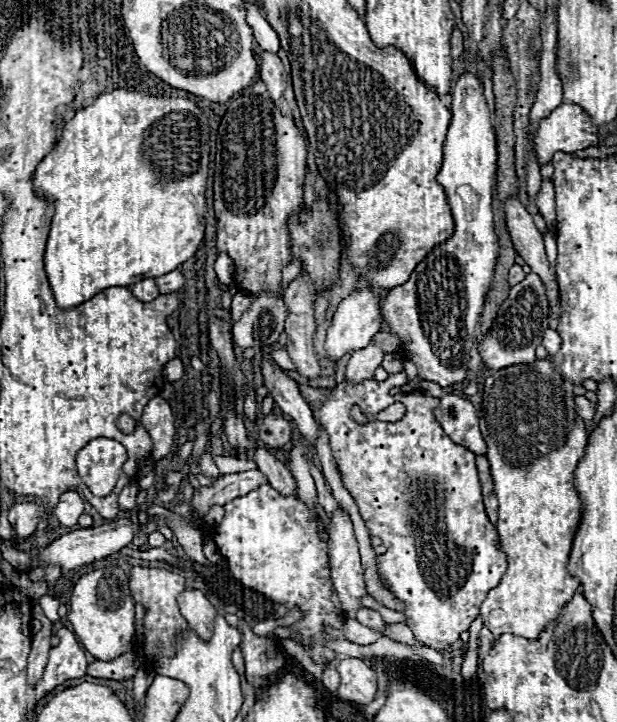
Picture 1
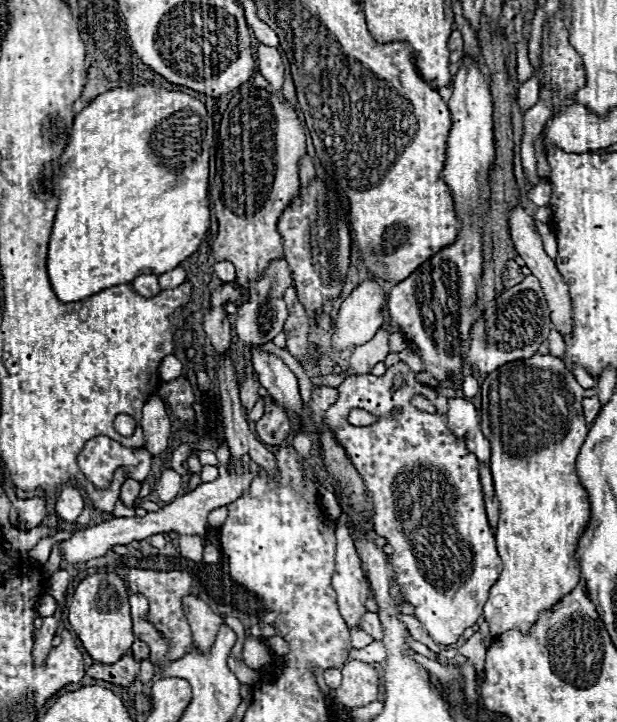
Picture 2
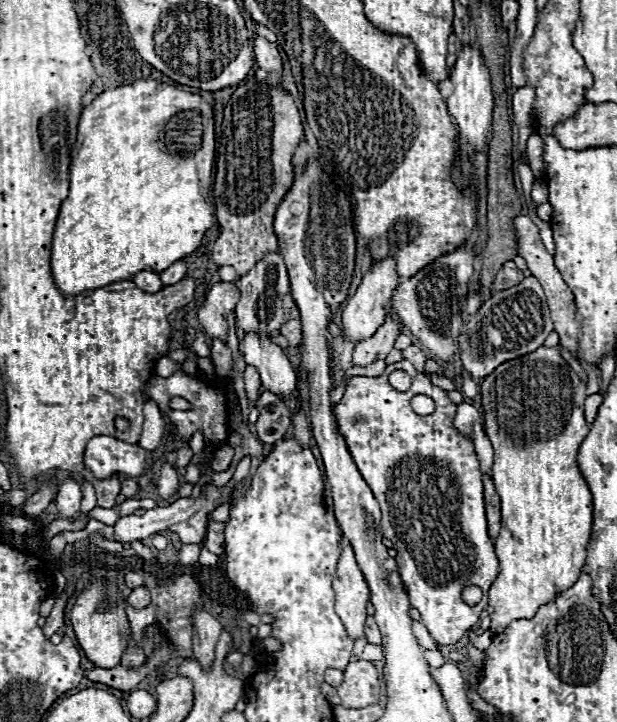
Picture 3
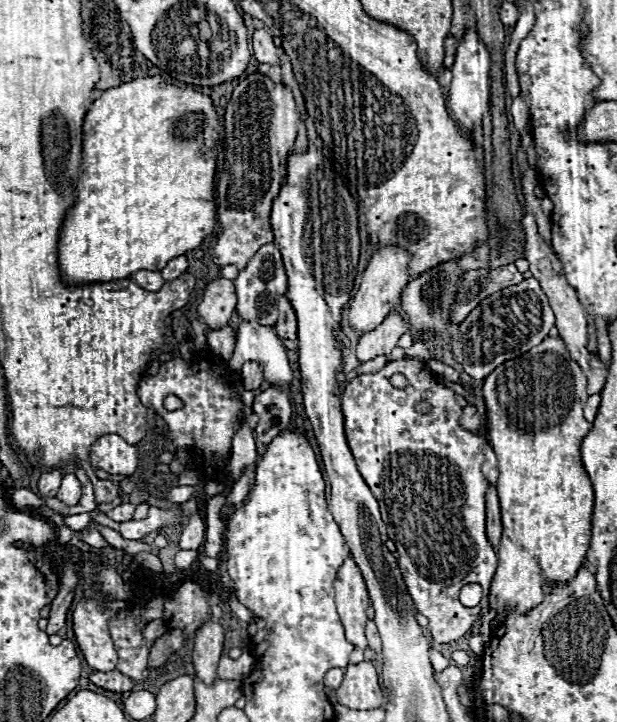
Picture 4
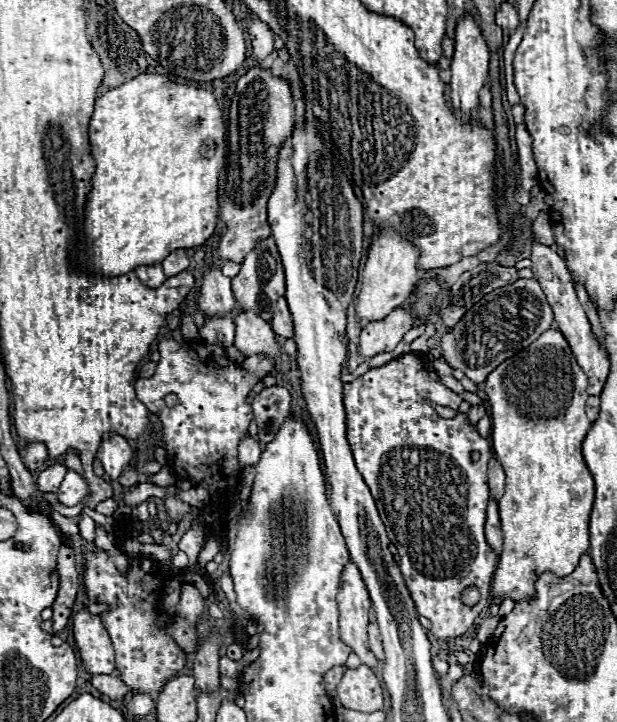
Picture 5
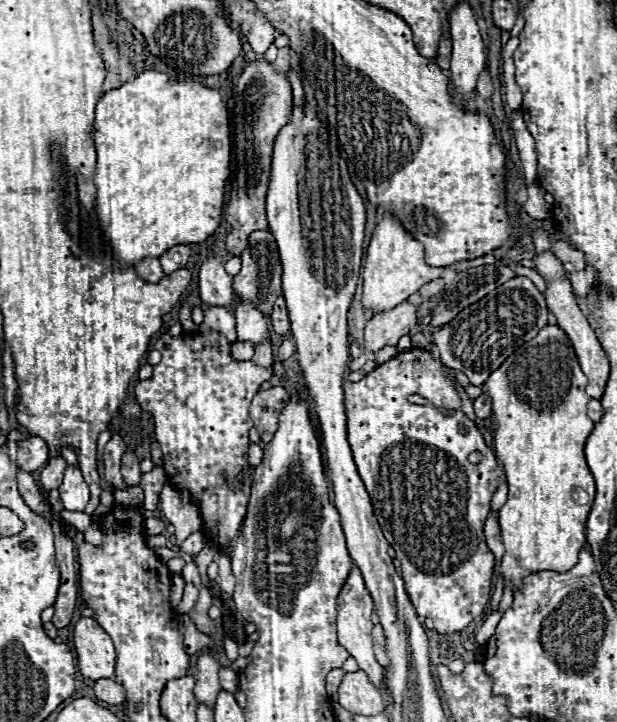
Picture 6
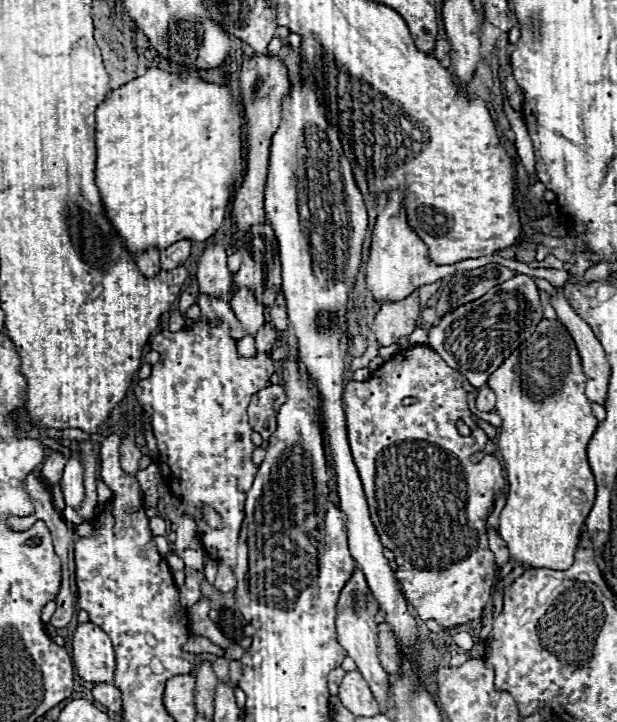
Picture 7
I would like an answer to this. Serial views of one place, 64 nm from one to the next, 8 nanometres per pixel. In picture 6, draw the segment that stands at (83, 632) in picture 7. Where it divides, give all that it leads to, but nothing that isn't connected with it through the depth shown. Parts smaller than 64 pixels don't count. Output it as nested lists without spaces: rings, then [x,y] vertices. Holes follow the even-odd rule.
[[[80,618],[74,626],[74,644],[78,652],[78,668],[90,680],[112,678],[116,654],[110,636],[94,618]]]

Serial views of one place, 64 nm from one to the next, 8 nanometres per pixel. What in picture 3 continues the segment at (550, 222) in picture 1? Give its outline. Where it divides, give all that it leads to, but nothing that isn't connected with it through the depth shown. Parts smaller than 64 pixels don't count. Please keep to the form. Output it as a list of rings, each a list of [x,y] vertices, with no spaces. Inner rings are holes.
[[[540,180],[534,182],[534,188],[532,188],[532,200],[534,200],[536,204],[544,204],[544,202],[548,200],[548,186],[546,186],[544,182],[540,182]]]

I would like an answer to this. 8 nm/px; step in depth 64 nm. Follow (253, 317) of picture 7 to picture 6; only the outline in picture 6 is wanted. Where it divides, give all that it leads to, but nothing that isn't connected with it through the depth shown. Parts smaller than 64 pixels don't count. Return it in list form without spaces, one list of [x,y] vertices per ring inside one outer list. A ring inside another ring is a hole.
[[[238,302],[236,310],[236,332],[238,342],[250,342],[250,344],[262,344],[270,336],[270,328],[266,324],[266,318],[260,310],[256,310],[248,302]]]

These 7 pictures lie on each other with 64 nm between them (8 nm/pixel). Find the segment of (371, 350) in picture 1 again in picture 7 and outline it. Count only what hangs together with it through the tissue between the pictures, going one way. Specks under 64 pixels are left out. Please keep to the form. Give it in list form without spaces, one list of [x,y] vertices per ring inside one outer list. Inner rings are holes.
[[[412,292],[402,302],[384,304],[372,322],[370,332],[374,332],[378,346],[392,346],[402,336],[412,334],[418,316],[420,316],[418,292]]]

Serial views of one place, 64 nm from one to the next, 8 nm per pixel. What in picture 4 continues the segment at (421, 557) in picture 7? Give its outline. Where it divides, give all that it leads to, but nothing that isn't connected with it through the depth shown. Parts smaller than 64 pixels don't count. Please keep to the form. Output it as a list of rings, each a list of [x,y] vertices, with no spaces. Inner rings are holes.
[[[402,358],[396,362],[388,362],[376,374],[360,374],[356,376],[344,390],[340,408],[344,416],[344,432],[348,446],[354,454],[356,466],[374,492],[382,520],[388,528],[388,538],[396,544],[398,566],[402,570],[402,578],[412,596],[412,602],[420,614],[428,618],[428,630],[432,638],[440,644],[448,644],[460,640],[472,624],[480,618],[480,606],[466,608],[458,600],[458,592],[466,584],[480,584],[484,590],[484,598],[488,600],[490,582],[494,578],[498,558],[496,552],[486,538],[486,510],[484,510],[484,492],[488,480],[482,476],[482,440],[460,428],[458,420],[462,408],[456,404],[456,394],[450,388],[444,388],[436,382],[434,374],[426,368],[426,364]],[[392,374],[404,374],[408,378],[408,386],[398,390],[390,384]],[[424,398],[432,404],[428,414],[420,414],[414,410],[414,404]]]

